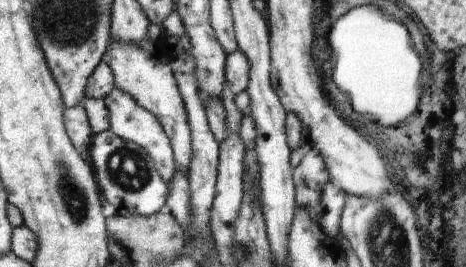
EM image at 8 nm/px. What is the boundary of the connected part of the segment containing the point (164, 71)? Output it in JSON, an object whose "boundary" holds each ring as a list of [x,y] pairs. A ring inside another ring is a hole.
{"boundary":[[[149,36],[141,44],[123,44],[123,42],[111,40],[110,45],[111,64],[109,67],[114,75],[115,87],[127,92],[131,98],[137,100],[139,106],[149,110],[159,120],[173,148],[175,169],[181,170],[183,174],[188,173],[192,154],[190,128],[185,106],[177,89],[173,72],[168,65],[168,59],[156,51],[155,42]]]}

